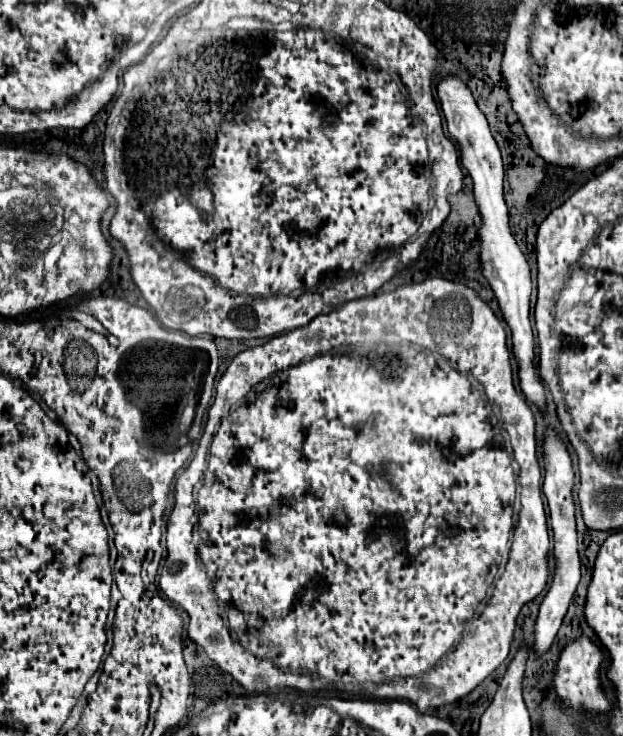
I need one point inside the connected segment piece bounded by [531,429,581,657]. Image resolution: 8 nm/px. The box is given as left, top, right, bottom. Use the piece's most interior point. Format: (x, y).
(558, 481)

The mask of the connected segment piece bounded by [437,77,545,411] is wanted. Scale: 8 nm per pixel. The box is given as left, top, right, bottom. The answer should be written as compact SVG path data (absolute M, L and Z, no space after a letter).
M447 77L439 81L437 85L437 95L441 101L441 109L447 119L447 127L453 139L459 141L461 145L461 163L469 171L473 179L473 193L475 201L481 213L481 253L479 253L479 269L487 283L491 285L499 307L503 311L505 321L511 327L513 333L513 353L519 361L519 379L521 379L521 389L529 401L539 405L541 411L545 411L545 389L543 383L539 381L535 373L535 363L533 363L533 329L529 321L529 299L531 299L531 273L529 273L529 263L521 249L517 247L515 237L511 235L509 229L509 217L507 217L507 205L503 201L503 161L499 147L489 131L485 115L479 111L471 91L467 85L455 77Z

